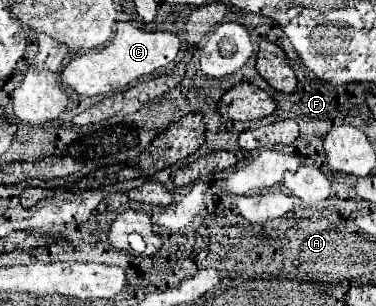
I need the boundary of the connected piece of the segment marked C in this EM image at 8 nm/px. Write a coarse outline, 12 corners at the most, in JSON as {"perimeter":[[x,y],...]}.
{"perimeter":[[117,24],[111,40],[61,72],[81,96],[165,68],[179,54],[173,32]]}

